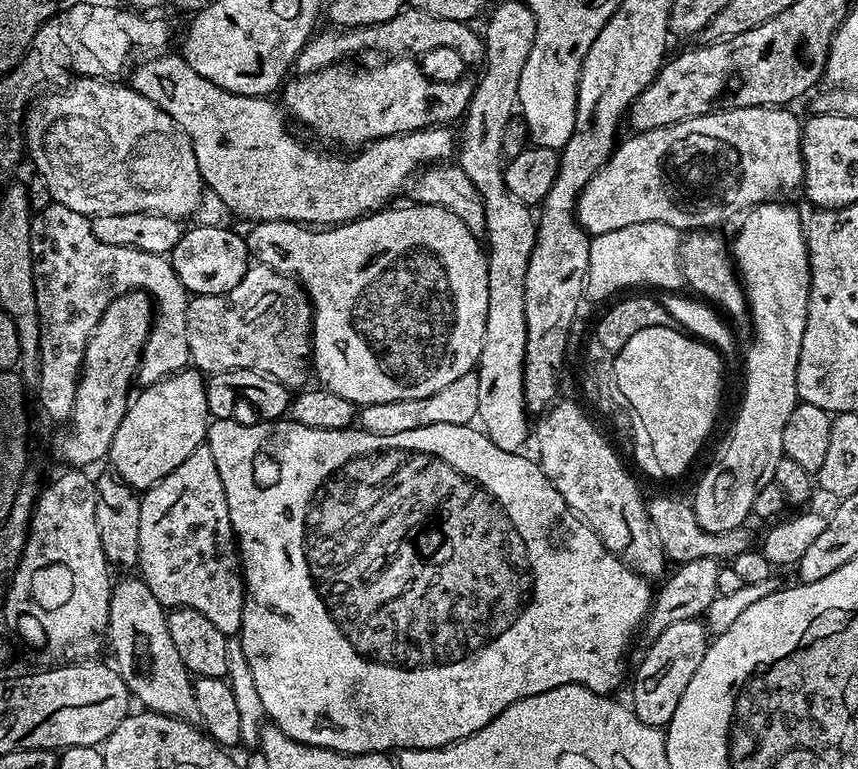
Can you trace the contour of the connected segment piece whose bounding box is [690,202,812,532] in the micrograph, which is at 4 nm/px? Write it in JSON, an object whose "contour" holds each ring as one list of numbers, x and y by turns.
{"contour":[[765,202,757,204,743,217,744,225,734,240,734,263,748,297,748,310,756,337,748,348,744,368,748,377,744,380,744,397,736,412,736,421,716,456,716,461,704,472,704,477,696,484,696,497,690,500,694,514,700,525,711,532,725,532,741,527,744,520,753,515,754,500,760,488,774,481,774,466,784,454,782,430,796,408,796,371,802,350,802,334,806,334,806,314,808,313,808,291,812,281,812,268,808,265,808,242,806,224,788,204]]}

